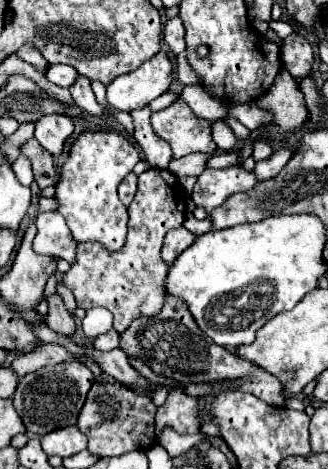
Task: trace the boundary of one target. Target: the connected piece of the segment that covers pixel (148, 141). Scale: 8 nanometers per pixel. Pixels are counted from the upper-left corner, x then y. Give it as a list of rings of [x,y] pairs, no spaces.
[[[149,108],[135,110],[135,116],[133,116],[133,122],[135,122],[133,136],[137,138],[137,142],[139,142],[141,150],[143,150],[143,158],[147,162],[151,162],[151,166],[167,168],[169,162],[171,162],[171,158],[173,158],[171,146],[163,138],[159,138],[155,134],[155,130],[151,128],[149,116],[151,116]]]

